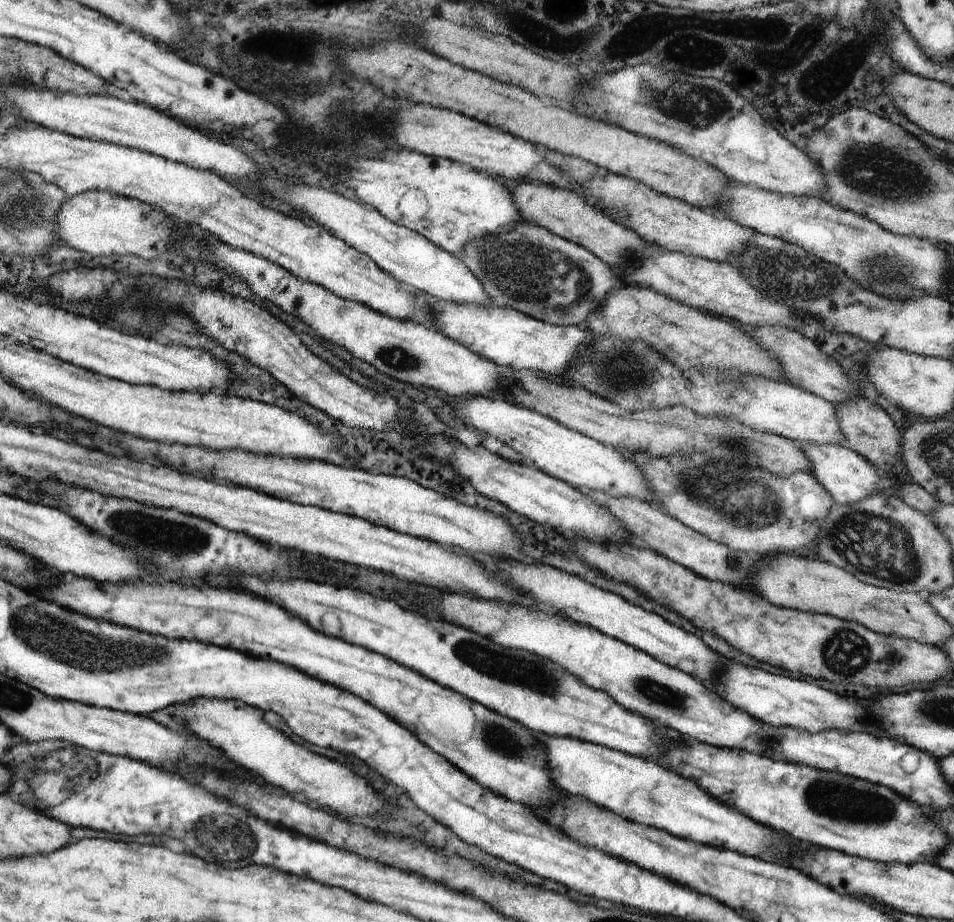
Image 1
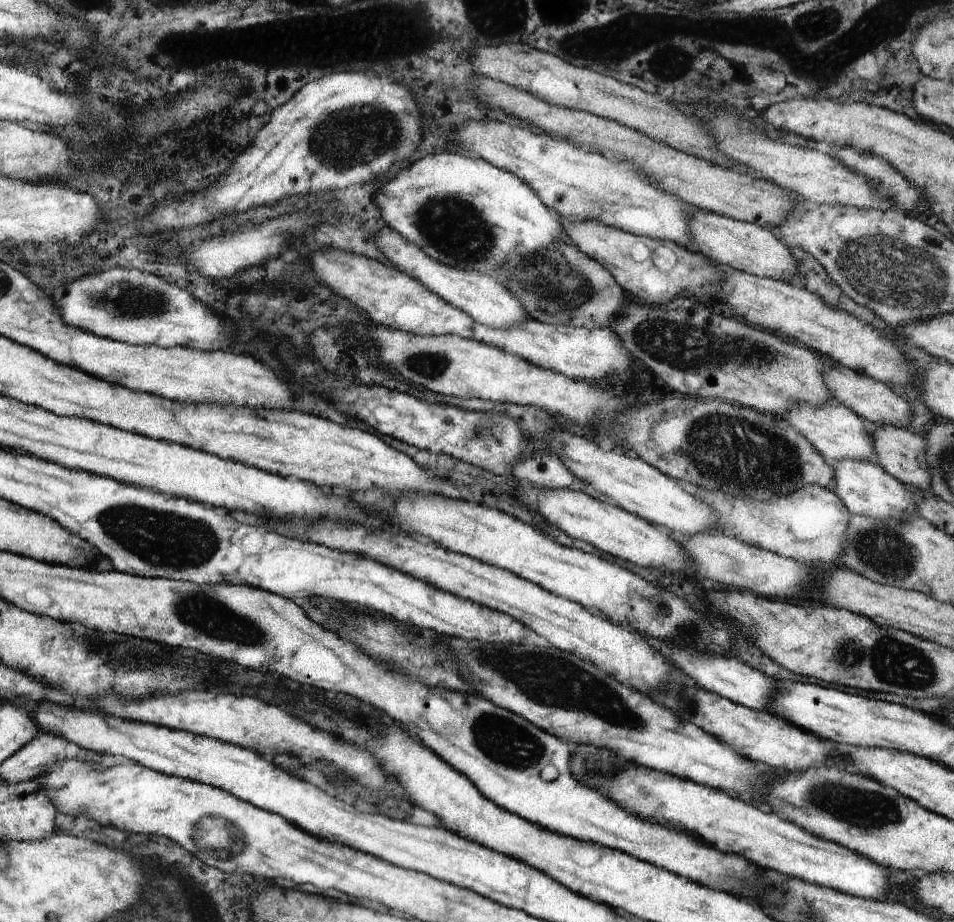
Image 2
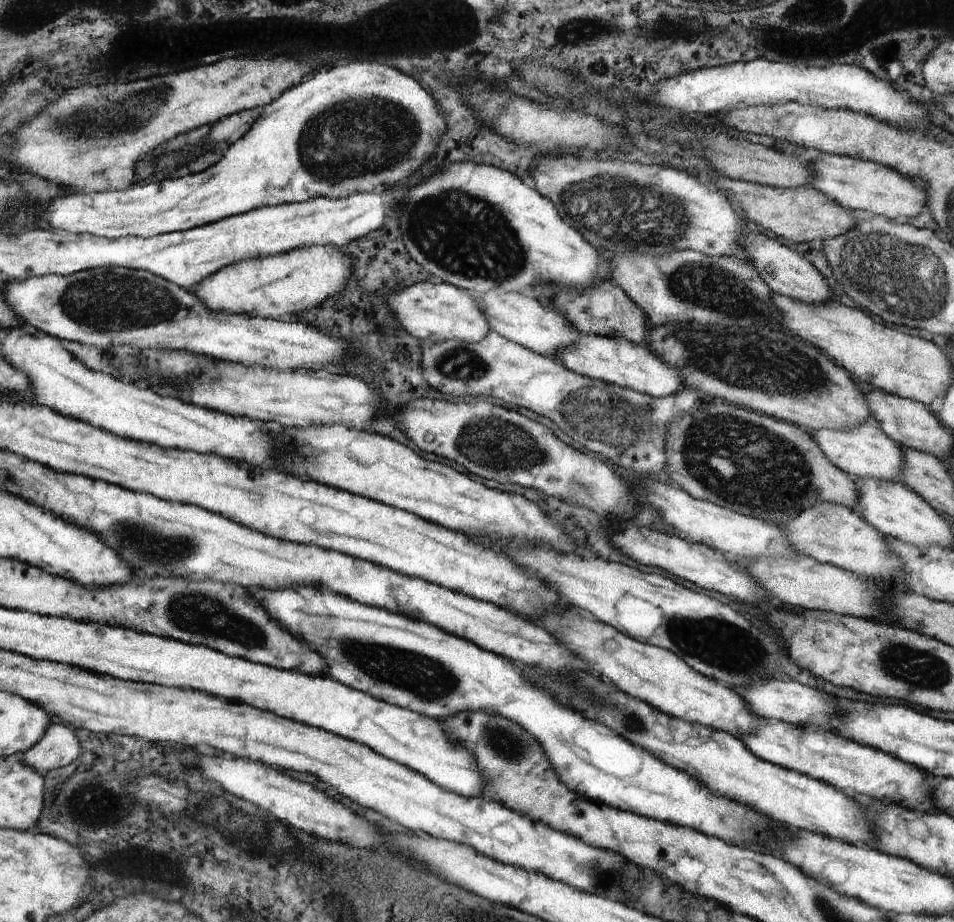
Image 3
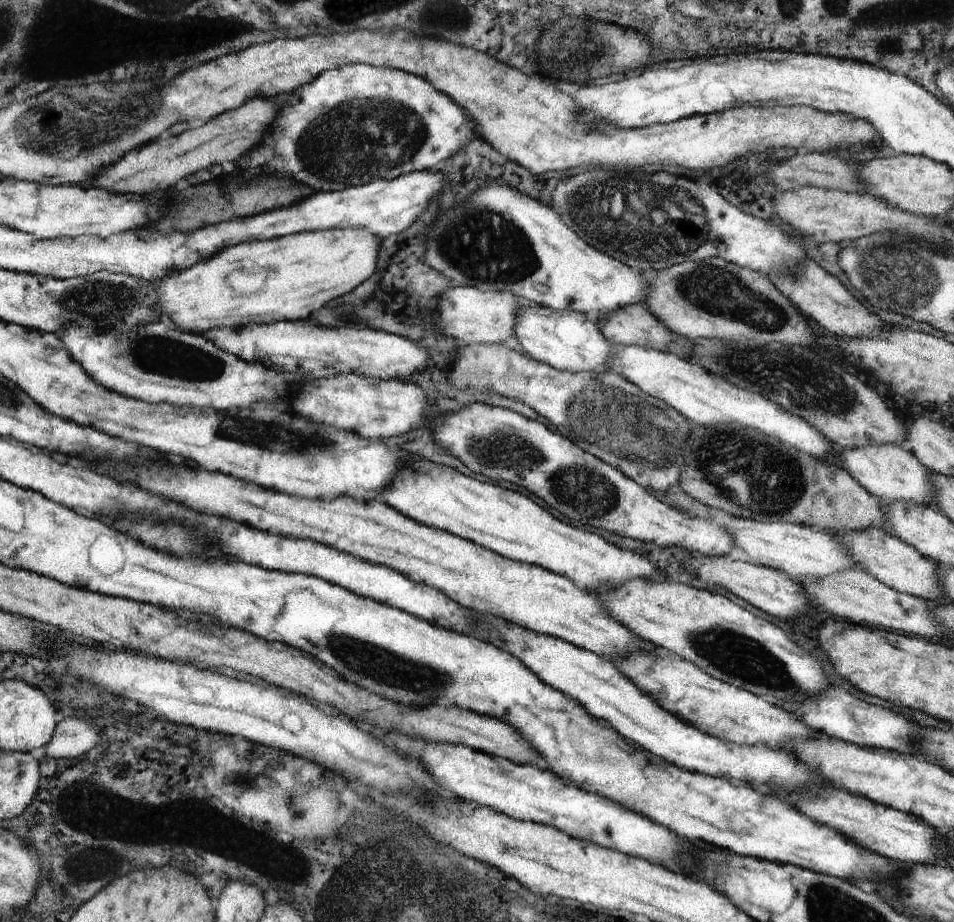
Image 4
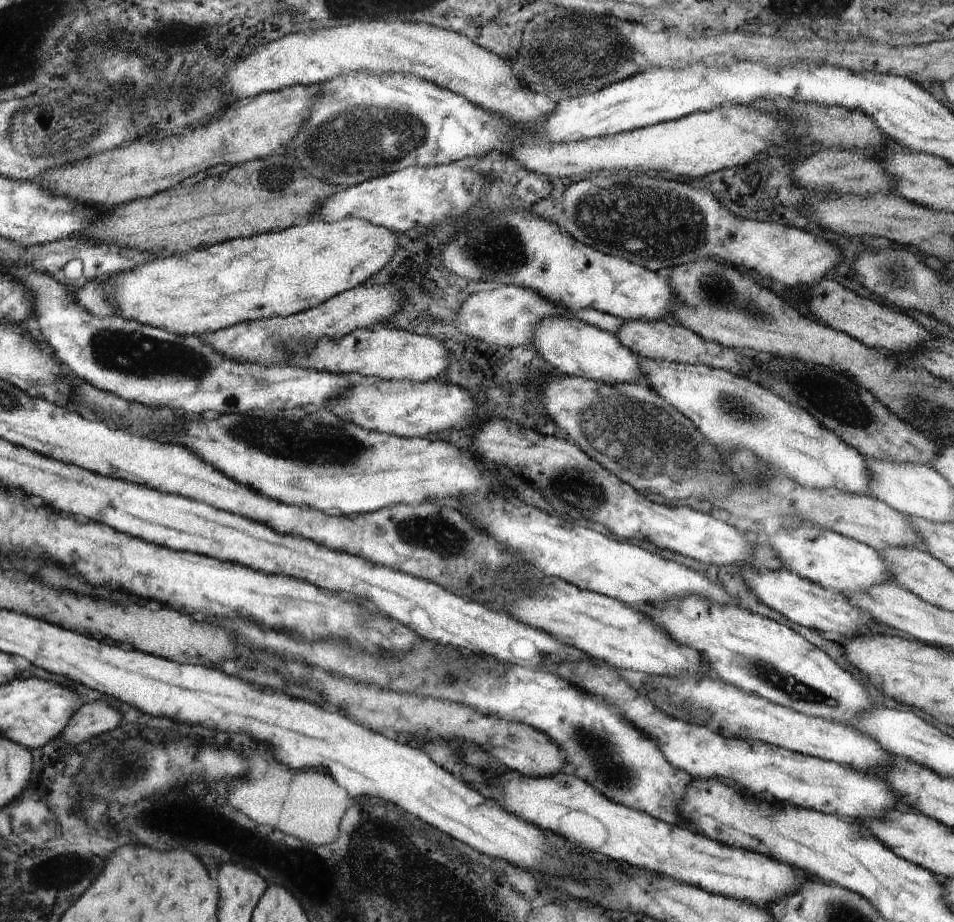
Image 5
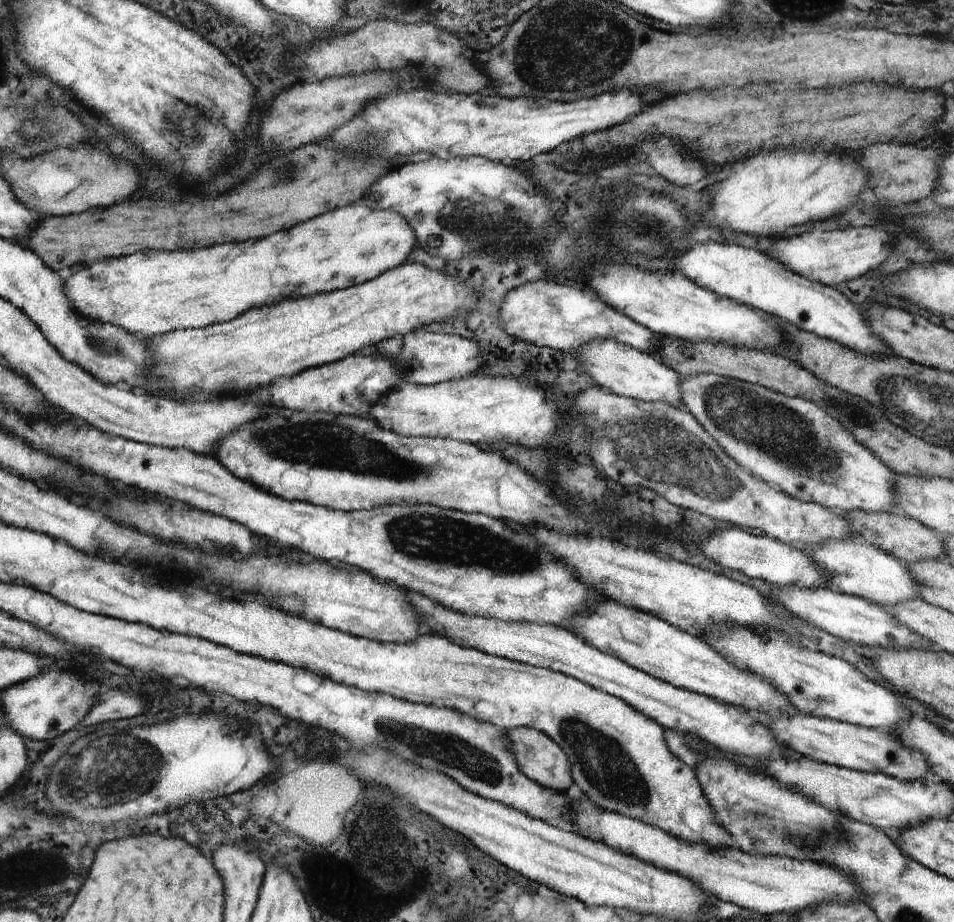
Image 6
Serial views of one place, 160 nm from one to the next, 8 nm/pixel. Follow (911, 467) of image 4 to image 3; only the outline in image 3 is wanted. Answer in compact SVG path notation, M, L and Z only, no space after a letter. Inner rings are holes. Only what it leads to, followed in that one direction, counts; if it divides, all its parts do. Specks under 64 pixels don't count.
M868 417L862 424L851 429L818 429L812 432L811 436L828 460L851 477L880 479L891 483L900 482L899 472L903 465L901 448L897 442L882 432L874 417Z

